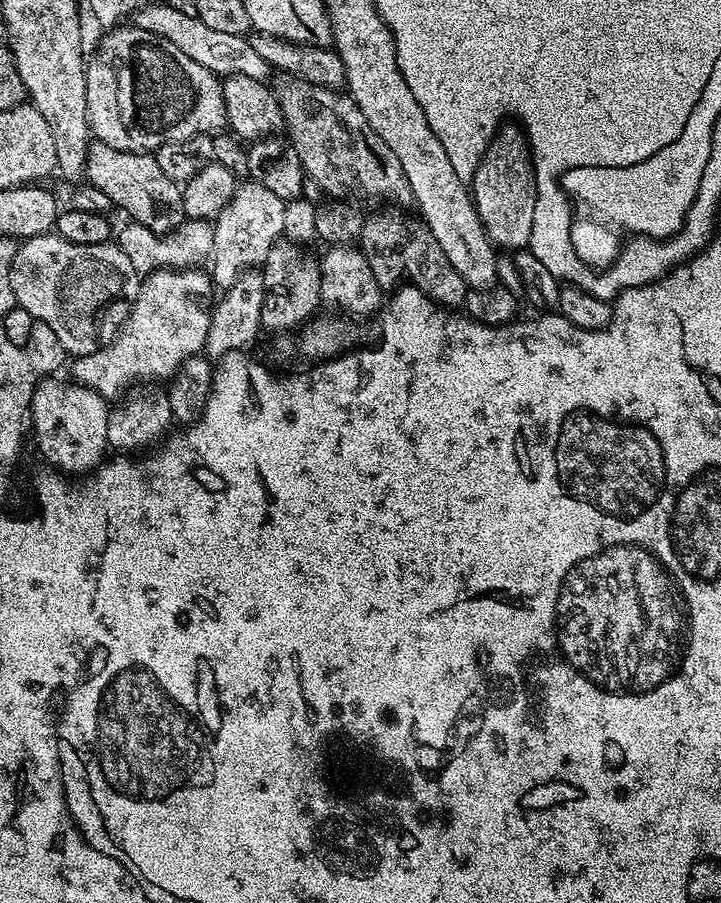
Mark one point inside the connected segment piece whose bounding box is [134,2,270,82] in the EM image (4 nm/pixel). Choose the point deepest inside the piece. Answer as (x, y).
(224, 54)

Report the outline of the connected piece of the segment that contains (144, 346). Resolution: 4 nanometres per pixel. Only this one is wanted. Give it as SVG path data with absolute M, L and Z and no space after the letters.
M159 270L143 277L140 292L131 301L128 321L120 328L120 337L113 344L105 343L94 354L78 356L71 361L75 383L92 388L99 396L112 402L131 380L136 382L168 382L175 377L184 361L197 355L205 347L212 321L214 283L211 275L204 270Z

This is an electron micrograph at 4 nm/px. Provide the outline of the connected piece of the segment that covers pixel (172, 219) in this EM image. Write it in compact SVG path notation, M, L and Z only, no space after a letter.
M92 142L88 145L84 174L87 183L106 195L116 208L129 212L135 223L154 232L169 234L186 219L181 185L162 174L162 166L158 166L155 155L127 152L109 144Z

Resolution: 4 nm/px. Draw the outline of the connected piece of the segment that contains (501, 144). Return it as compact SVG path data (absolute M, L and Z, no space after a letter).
M508 122L496 129L484 155L479 157L476 173L470 180L470 195L489 240L497 249L524 250L532 239L536 205L536 169L532 167L532 149L521 125Z

